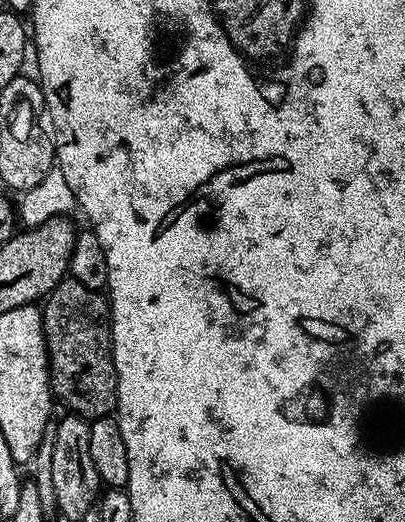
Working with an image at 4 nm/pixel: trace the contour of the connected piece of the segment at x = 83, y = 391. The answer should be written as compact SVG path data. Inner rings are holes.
M63 278L45 297L42 329L46 332L46 355L50 361L50 391L73 415L87 421L111 415L118 406L118 379L114 373L114 350L110 342L110 305L101 291Z

